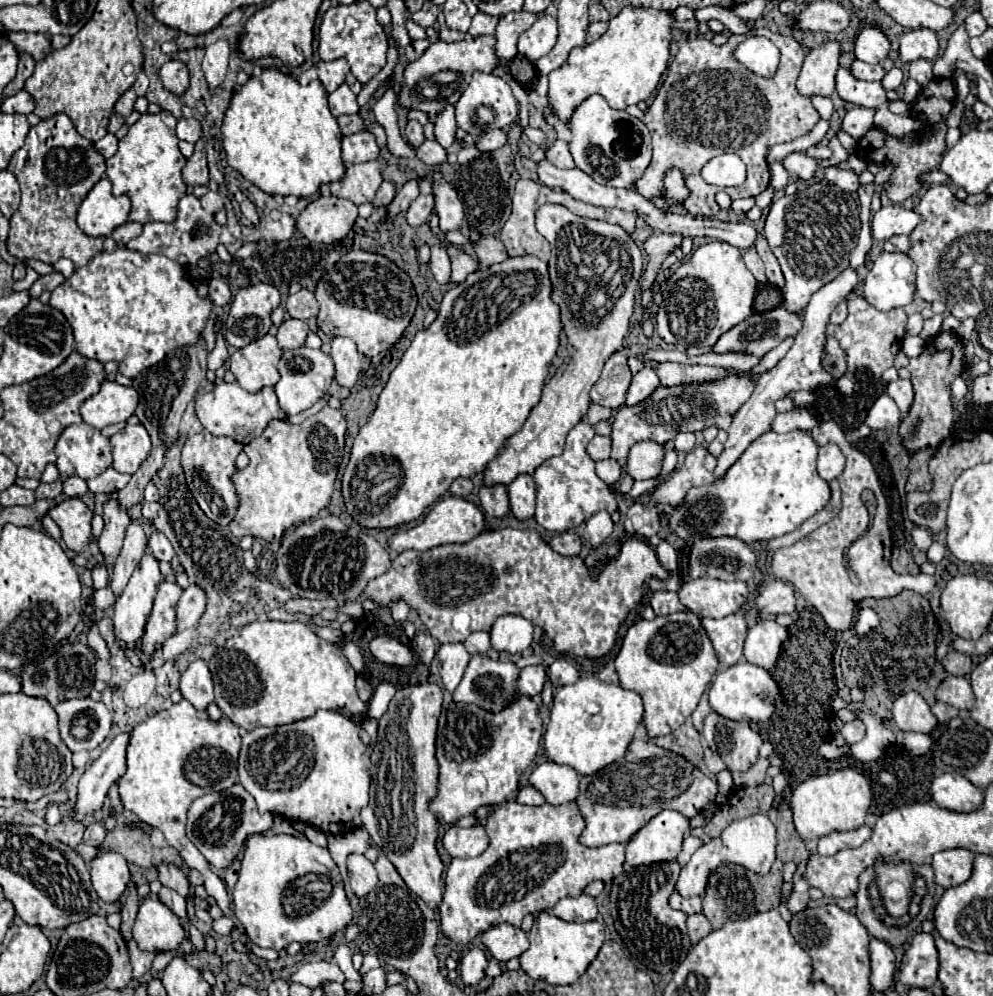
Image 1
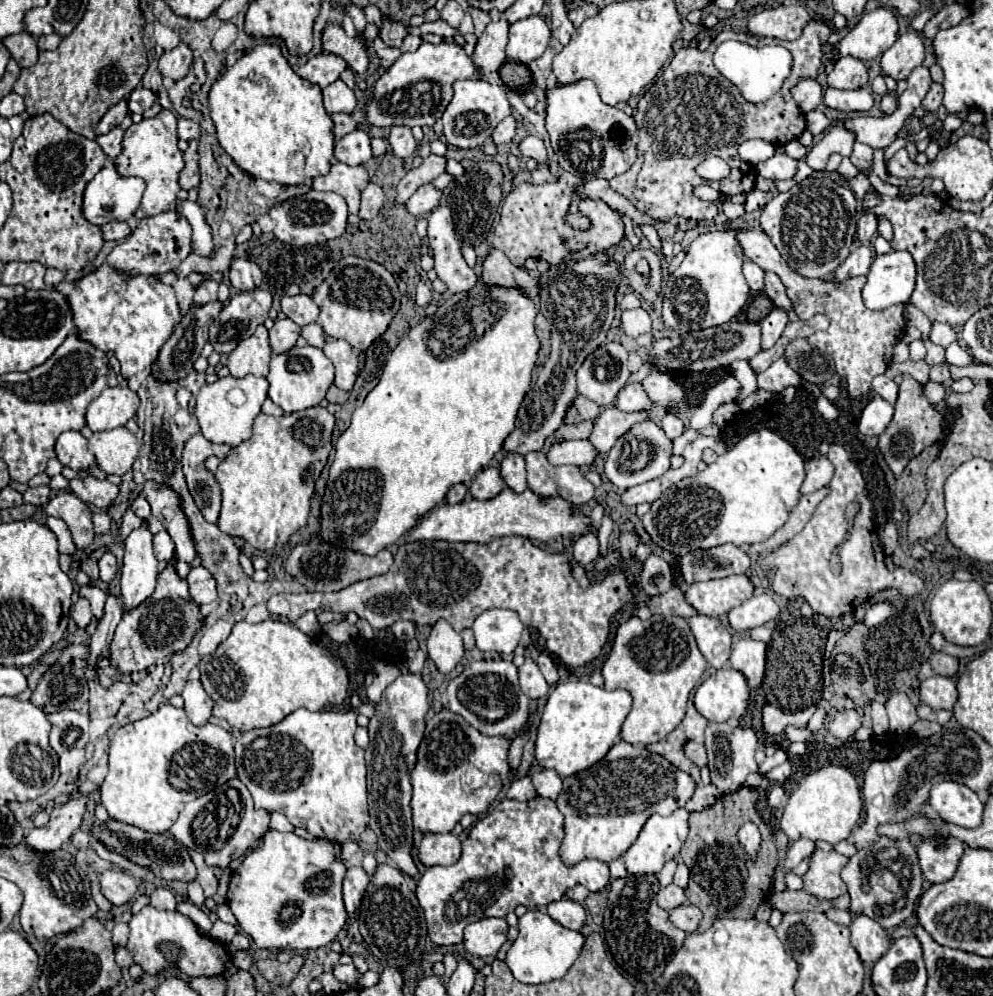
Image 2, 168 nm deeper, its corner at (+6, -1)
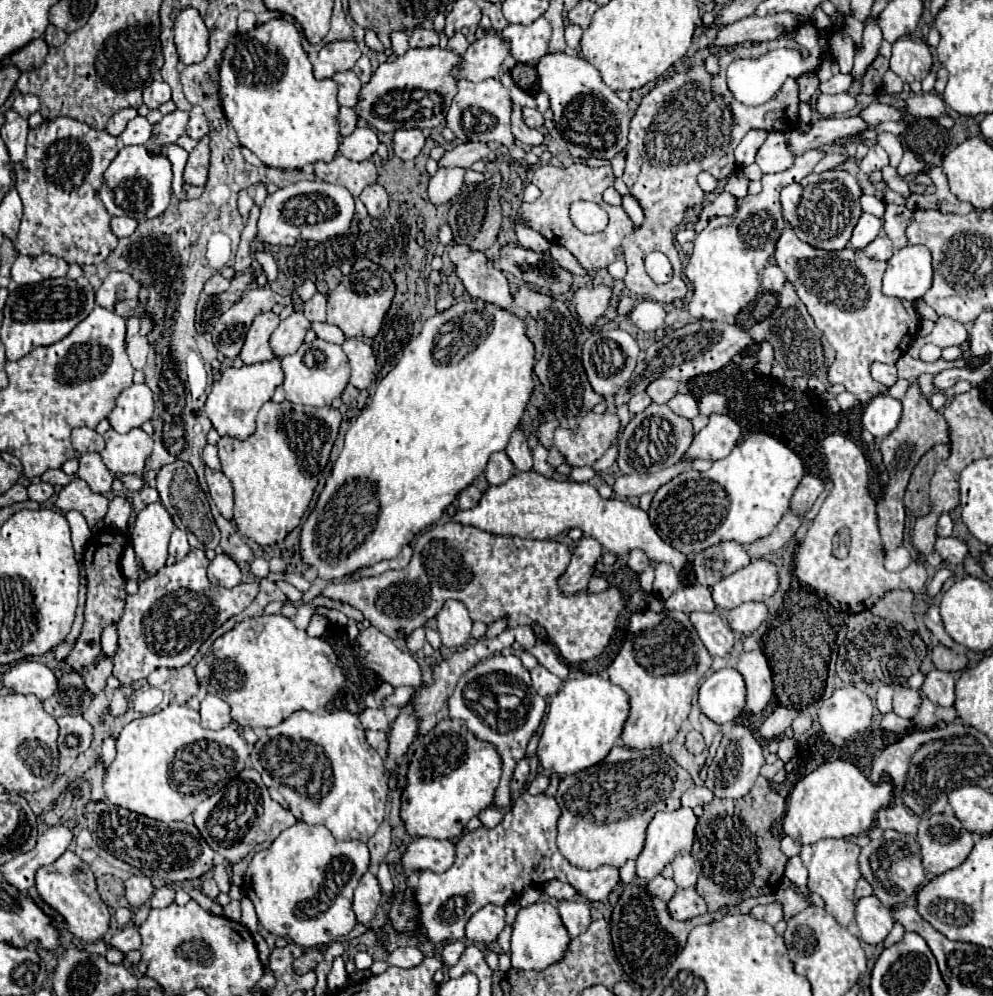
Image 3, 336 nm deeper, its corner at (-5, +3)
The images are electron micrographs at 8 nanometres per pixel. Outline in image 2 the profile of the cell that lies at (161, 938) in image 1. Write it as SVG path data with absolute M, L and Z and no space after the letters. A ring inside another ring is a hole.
M145 906L131 916L129 928L131 928L131 934L129 934L127 950L147 974L157 974L167 966L177 966L187 976L195 976L195 978L217 976L217 974L223 974L225 964L229 960L227 948L221 942L201 936L195 930L195 924L191 922L191 918L179 912L167 912L167 910L157 910L153 906Z

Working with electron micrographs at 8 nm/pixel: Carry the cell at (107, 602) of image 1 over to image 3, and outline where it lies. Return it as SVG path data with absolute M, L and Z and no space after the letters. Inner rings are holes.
M108 626L104 632L102 632L102 654L106 658L112 658L118 650L118 636L116 636L116 626Z

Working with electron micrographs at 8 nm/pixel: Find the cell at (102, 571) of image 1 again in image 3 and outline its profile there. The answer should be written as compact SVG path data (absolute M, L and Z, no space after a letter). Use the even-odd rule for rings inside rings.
M128 546L128 548L124 550L120 566L122 566L122 574L124 574L128 580L138 580L138 576L140 576L140 566L138 566L138 560L136 560L136 554L134 554L132 546Z

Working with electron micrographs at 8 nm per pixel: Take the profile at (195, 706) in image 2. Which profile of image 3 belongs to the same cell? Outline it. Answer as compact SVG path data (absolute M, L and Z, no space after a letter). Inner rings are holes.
M208 694L202 700L200 716L202 716L202 726L208 728L208 730L220 730L220 728L232 724L230 706L222 698L212 696L212 694Z

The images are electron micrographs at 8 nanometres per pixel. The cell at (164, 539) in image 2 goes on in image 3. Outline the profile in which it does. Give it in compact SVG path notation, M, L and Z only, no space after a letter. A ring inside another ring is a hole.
M174 530L170 538L170 556L174 556L176 560L182 560L188 552L190 552L190 544L186 534L182 530Z

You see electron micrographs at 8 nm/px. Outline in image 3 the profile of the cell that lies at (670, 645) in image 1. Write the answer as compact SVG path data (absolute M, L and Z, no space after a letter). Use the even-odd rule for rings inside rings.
M648 610L648 612L632 614L626 642L620 648L614 662L608 666L610 682L620 686L630 698L630 714L628 714L628 720L622 730L622 744L626 748L644 750L644 748L660 748L662 744L670 742L678 734L682 722L688 718L692 692L694 692L696 684L702 680L702 676L706 674L706 670L710 668L710 664L712 664L712 656L700 642L694 626L690 624L690 620L684 612L664 610L664 612L656 614L656 612Z

